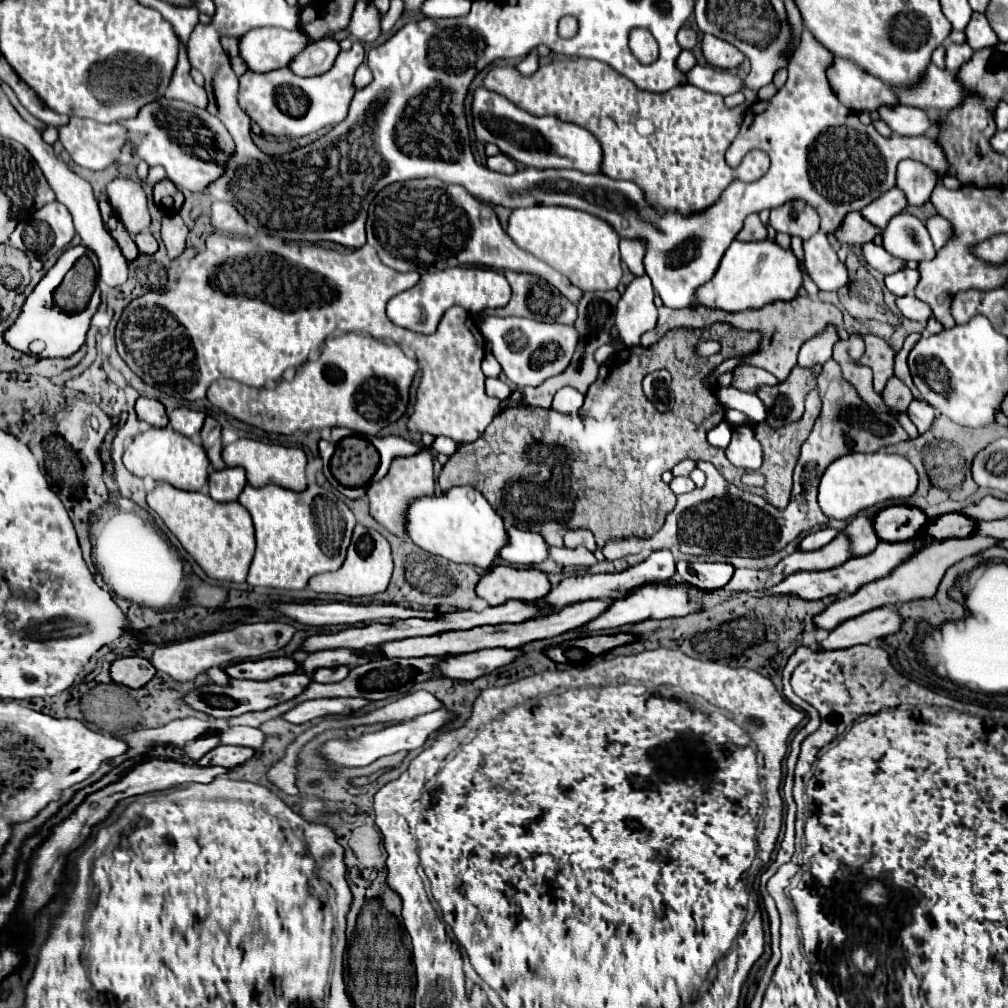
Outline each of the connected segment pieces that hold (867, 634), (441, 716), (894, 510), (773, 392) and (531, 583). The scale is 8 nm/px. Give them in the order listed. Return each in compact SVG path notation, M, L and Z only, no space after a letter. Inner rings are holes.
M879 606L847 622L839 624L829 636L819 642L819 648L849 648L855 644L869 644L871 640L895 634L903 624L903 616L893 606Z
M439 708L435 712L429 712L429 714L423 714L423 716L415 716L413 720L387 726L385 730L379 730L379 732L373 732L373 734L365 734L365 736L361 736L357 740L331 740L331 742L327 742L321 748L321 754L323 754L323 758L331 760L337 766L367 766L373 760L377 760L377 756L395 754L399 750L417 750L417 748L421 748L433 732L437 732L439 728L443 728L447 722L451 722L455 718L457 716L451 710Z
M889 506L873 518L873 530L879 540L911 540L929 522L925 512L907 506Z
M795 366L785 382L759 388L757 396L767 408L765 422L771 428L781 428L785 424L797 422L803 416L805 396L815 388L815 378L817 370Z
M495 566L487 572L475 592L489 606L499 606L509 600L523 600L523 602L537 602L551 590L547 576L535 568L513 568L513 566Z

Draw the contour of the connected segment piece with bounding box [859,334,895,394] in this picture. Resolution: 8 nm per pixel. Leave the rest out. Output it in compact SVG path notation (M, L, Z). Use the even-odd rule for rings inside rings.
M869 334L869 336L863 336L863 340L867 344L867 350L859 362L865 366L871 366L871 370L877 374L873 380L873 388L875 388L875 392L883 394L887 380L893 376L889 372L893 372L895 352L891 350L891 346L885 340L881 340L877 336Z

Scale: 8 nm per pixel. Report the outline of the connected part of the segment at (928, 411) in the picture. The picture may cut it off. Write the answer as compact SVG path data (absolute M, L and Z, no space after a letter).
M913 398L911 404L907 406L907 414L919 432L925 432L931 426L931 420L935 418L933 406L927 404L925 400L917 400L917 398Z

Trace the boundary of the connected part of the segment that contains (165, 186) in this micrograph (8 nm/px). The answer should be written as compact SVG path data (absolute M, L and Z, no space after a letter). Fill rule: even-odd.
M167 178L155 184L153 196L155 196L155 202L157 202L157 204L161 204L161 200L163 200L165 196L171 196L171 198L175 200L175 208L173 208L173 210L177 210L177 208L181 206L181 202L183 202L183 194L181 194L181 192L175 188L175 184L171 184L171 180L167 180Z

